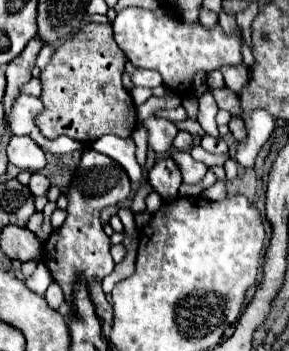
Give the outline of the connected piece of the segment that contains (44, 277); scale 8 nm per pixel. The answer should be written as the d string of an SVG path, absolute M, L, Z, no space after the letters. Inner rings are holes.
M39 262L39 266L37 266L37 270L35 270L33 276L31 276L31 286L27 284L27 288L35 292L35 294L43 296L47 290L47 286L53 282L53 278L51 278L47 266L45 266L43 262ZM33 276L35 276L35 278L33 278ZM33 288L35 288L35 290L33 290ZM37 290L43 290L43 292L37 292Z

